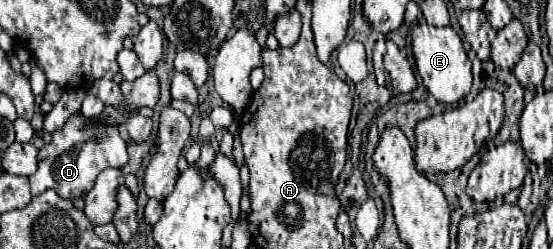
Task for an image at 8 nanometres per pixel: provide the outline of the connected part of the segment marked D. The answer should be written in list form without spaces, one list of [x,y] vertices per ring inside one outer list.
[[[76,113],[70,121],[62,127],[62,131],[52,133],[52,141],[38,151],[38,171],[30,175],[32,195],[40,195],[46,189],[54,189],[64,199],[78,199],[84,197],[96,177],[110,167],[122,167],[128,161],[126,143],[118,133],[118,127],[112,125],[96,125],[92,119]]]

